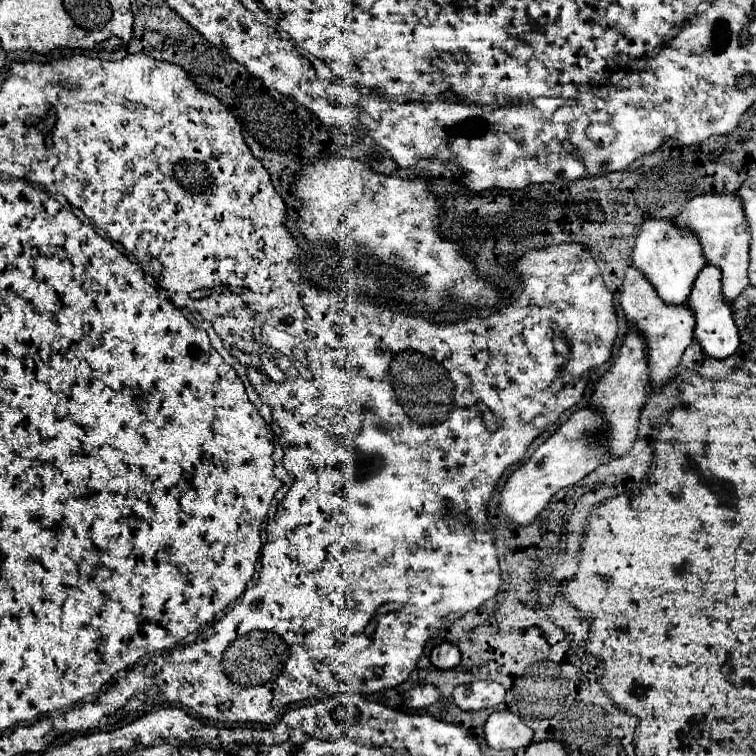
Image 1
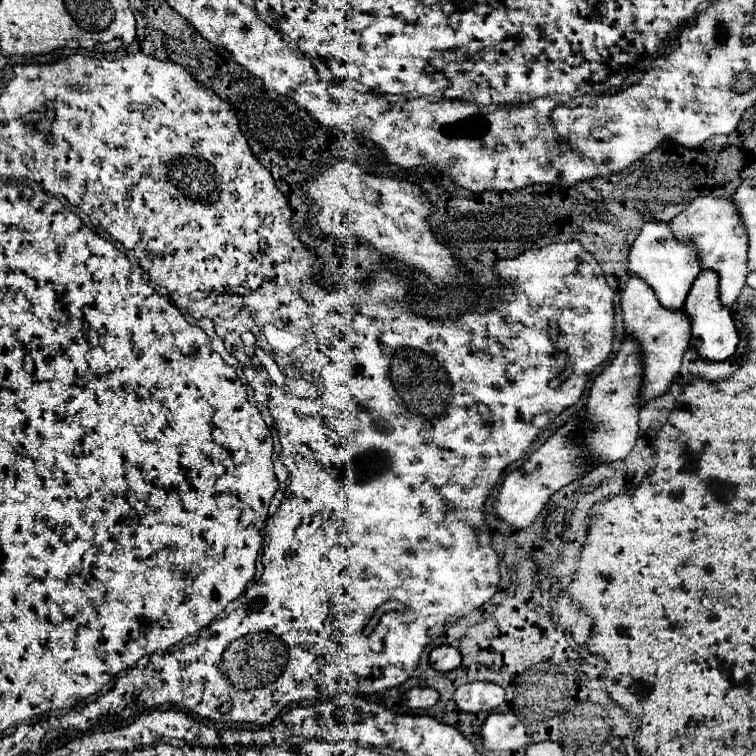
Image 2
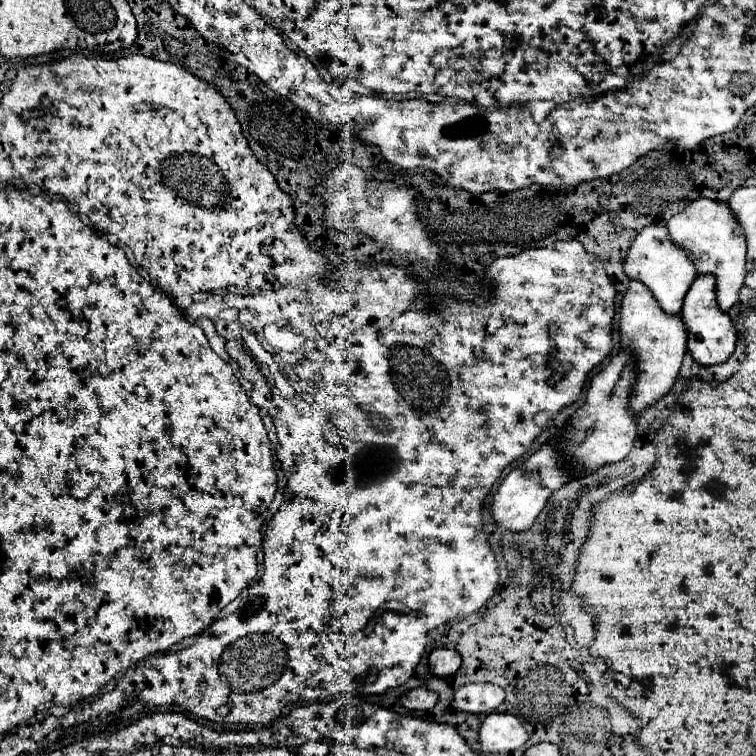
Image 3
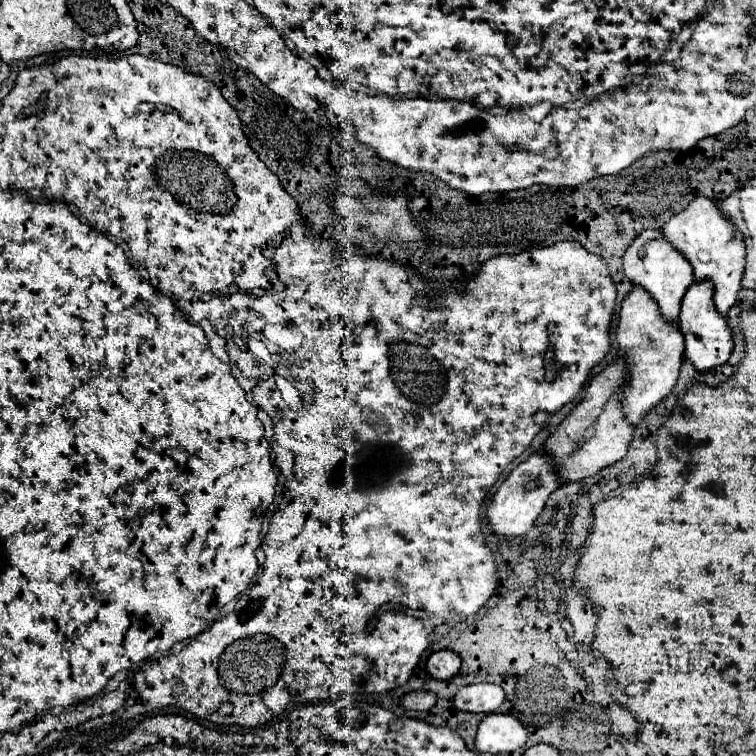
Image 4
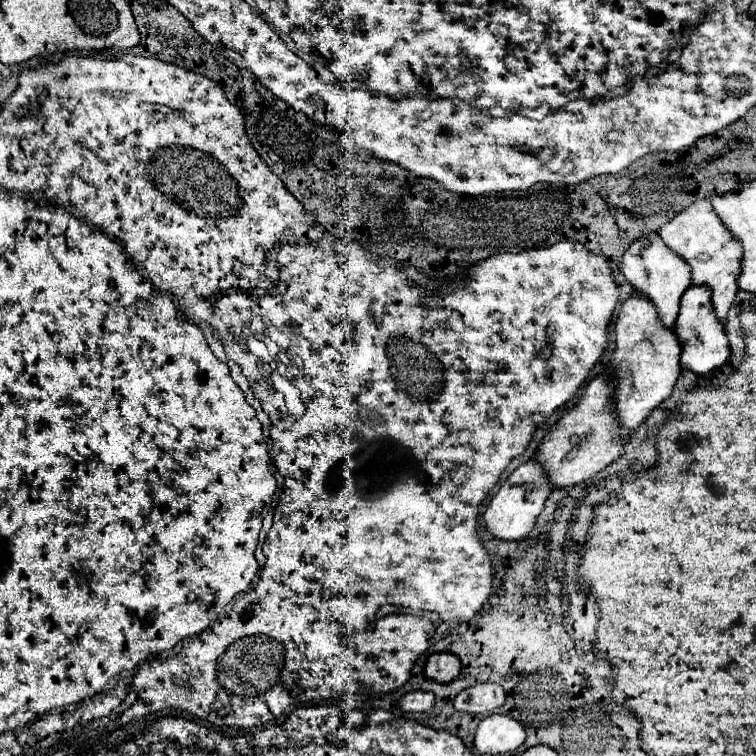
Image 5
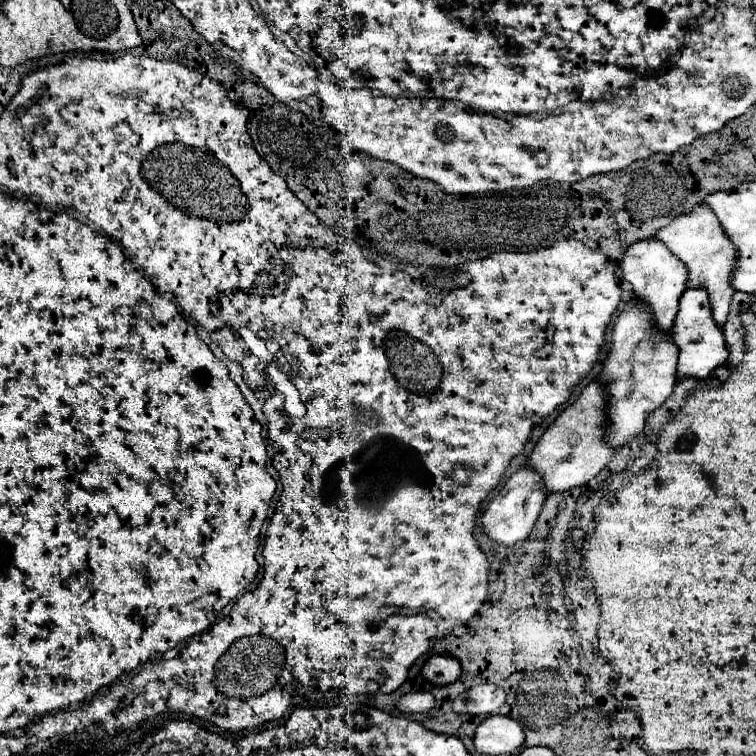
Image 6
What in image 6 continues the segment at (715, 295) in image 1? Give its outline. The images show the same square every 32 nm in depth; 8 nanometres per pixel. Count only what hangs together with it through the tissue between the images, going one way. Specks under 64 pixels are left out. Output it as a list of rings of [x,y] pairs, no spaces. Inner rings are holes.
[[[686,290],[680,296],[678,314],[674,320],[674,328],[670,330],[672,342],[678,346],[678,380],[682,378],[696,378],[704,380],[708,374],[718,366],[726,362],[728,350],[724,342],[722,330],[712,320],[712,310],[708,304],[708,294],[704,290]]]

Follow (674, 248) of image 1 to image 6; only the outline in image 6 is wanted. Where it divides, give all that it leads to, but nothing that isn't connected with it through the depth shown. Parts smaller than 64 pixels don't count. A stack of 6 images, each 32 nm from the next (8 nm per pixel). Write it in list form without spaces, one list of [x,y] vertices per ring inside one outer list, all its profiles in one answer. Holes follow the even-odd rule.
[[[650,238],[650,240],[636,242],[626,250],[622,272],[624,272],[624,280],[630,282],[632,286],[634,298],[650,308],[652,318],[654,318],[654,330],[668,332],[678,312],[678,300],[682,292],[686,290],[684,284],[688,278],[688,270],[684,268],[684,264],[664,246],[664,242]]]

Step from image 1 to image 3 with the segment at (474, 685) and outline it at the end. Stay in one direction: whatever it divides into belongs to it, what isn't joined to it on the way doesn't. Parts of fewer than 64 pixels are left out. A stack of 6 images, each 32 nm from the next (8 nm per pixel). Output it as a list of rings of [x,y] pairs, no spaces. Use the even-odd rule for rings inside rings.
[[[466,684],[456,690],[454,706],[462,712],[496,712],[504,702],[504,690],[496,684]]]

